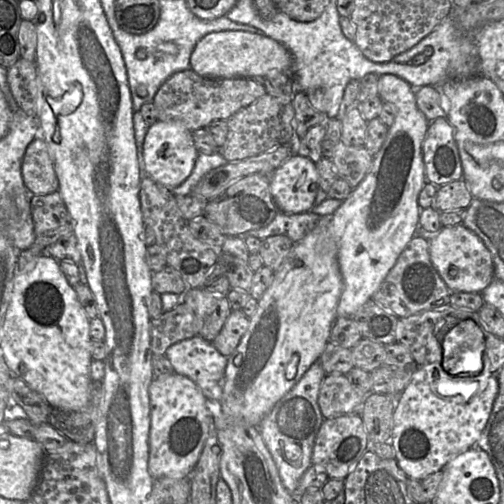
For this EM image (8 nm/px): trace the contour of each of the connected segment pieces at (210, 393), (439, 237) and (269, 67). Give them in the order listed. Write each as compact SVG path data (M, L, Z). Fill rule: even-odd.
M195 335L170 346L165 356L175 373L190 378L207 400L219 402L223 393L228 357L222 355L212 342Z
M463 224L442 227L429 241L431 262L451 292L482 293L492 282L494 263L483 241Z
M220 31L205 35L196 44L191 57L191 69L202 77L263 78L270 73L291 73L293 57L281 43L261 34L246 31Z

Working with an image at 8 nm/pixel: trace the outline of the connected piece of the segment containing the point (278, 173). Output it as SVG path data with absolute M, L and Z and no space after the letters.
M293 153L273 174L271 195L280 212L299 214L315 206L318 193L318 172L315 163Z

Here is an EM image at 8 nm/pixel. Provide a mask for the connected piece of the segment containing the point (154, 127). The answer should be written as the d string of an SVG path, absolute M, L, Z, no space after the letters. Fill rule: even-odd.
M157 121L149 126L144 146L144 175L169 190L182 184L192 173L199 152L197 151L192 132L179 121Z

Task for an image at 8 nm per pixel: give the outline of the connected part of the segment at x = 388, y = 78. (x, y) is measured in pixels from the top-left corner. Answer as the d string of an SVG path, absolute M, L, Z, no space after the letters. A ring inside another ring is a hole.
M383 74L378 80L378 96L395 109L395 119L386 139L374 155L370 171L351 195L330 217L330 234L337 244L337 258L343 288L337 306L337 317L352 317L379 289L410 240L415 236L421 208L419 194L426 184L422 144L430 124L416 104L416 88L393 74Z

